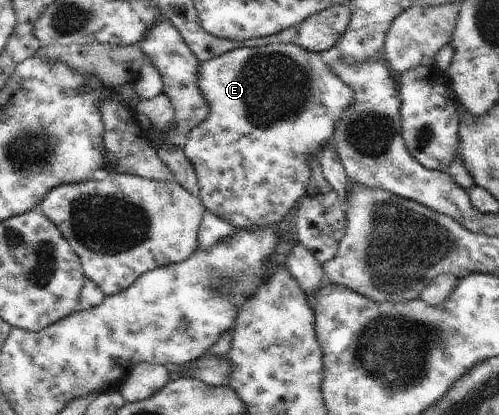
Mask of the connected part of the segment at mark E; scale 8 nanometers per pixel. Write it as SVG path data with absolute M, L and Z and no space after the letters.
M269 44L258 48L239 48L228 51L219 57L202 62L198 67L198 86L207 102L210 103L209 117L194 127L186 137L183 151L193 164L198 177L200 198L203 205L214 216L228 221L236 230L251 230L280 223L287 213L294 210L298 199L305 193L310 180L311 166L308 155L318 155L318 151L327 142L333 141L336 125L343 118L348 107L353 103L354 91L345 85L337 75L321 60L321 54L307 51L295 44Z

